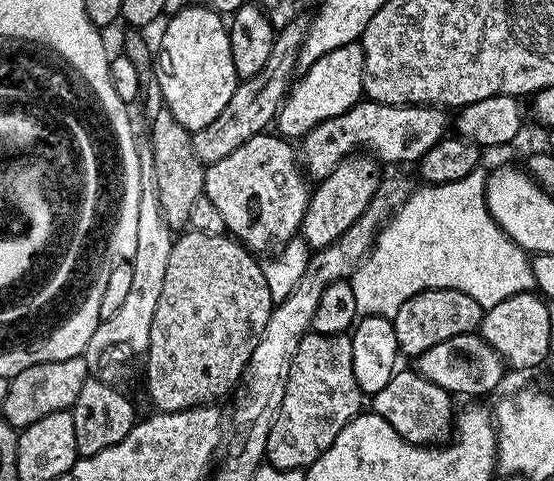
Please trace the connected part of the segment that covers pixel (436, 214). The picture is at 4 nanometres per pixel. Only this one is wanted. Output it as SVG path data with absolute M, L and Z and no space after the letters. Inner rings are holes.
M474 169L464 179L456 179L456 183L423 184L422 189L411 197L409 194L393 210L389 220L379 228L368 256L349 278L362 317L392 319L412 295L429 289L460 291L476 299L484 311L496 307L496 303L504 303L512 295L534 289L526 250L494 222L488 211L488 173L484 169Z

